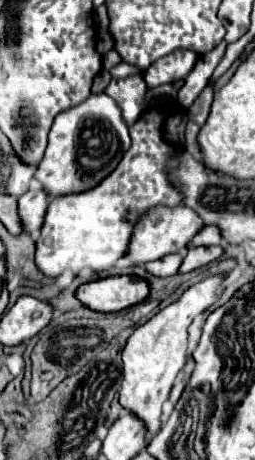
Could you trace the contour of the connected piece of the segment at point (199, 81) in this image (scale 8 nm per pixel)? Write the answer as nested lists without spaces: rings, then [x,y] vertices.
[[[221,41],[213,51],[207,51],[197,59],[193,71],[185,79],[185,85],[177,93],[177,101],[181,101],[181,105],[185,105],[185,109],[189,109],[189,105],[199,97],[199,93],[209,83],[209,77],[213,75],[217,63],[225,55],[225,49],[227,49],[227,41]]]

